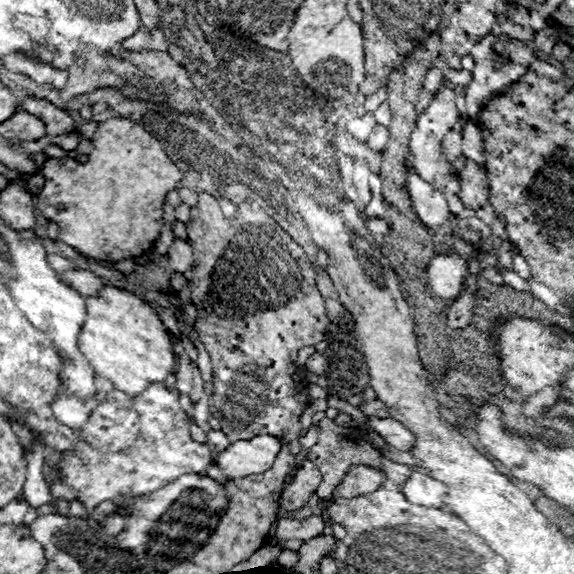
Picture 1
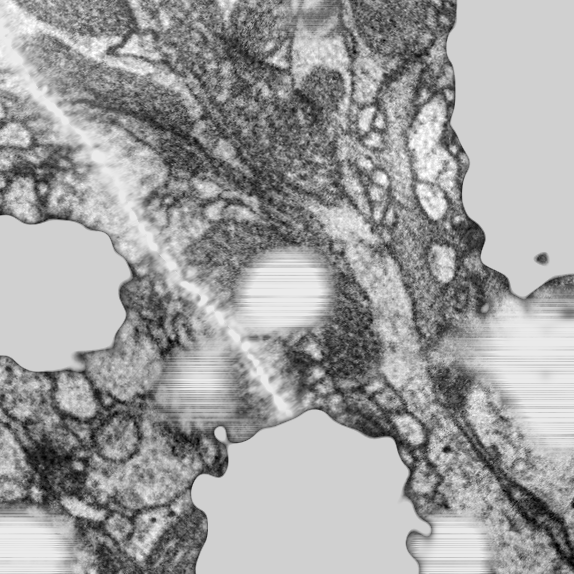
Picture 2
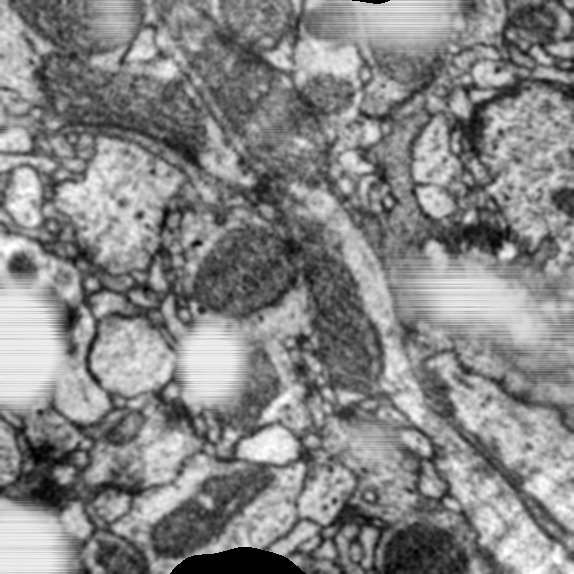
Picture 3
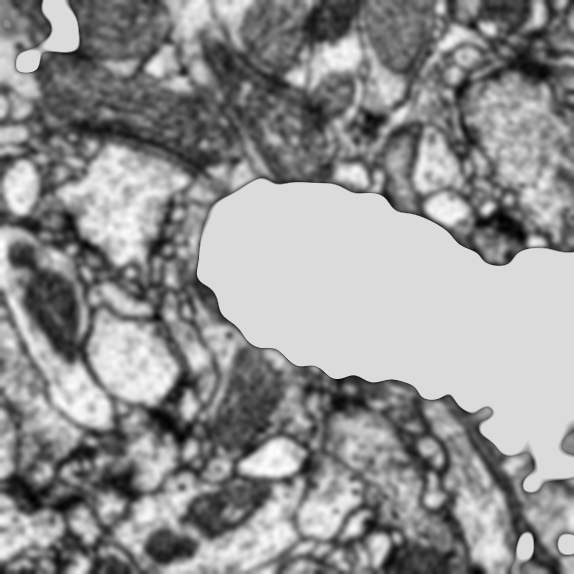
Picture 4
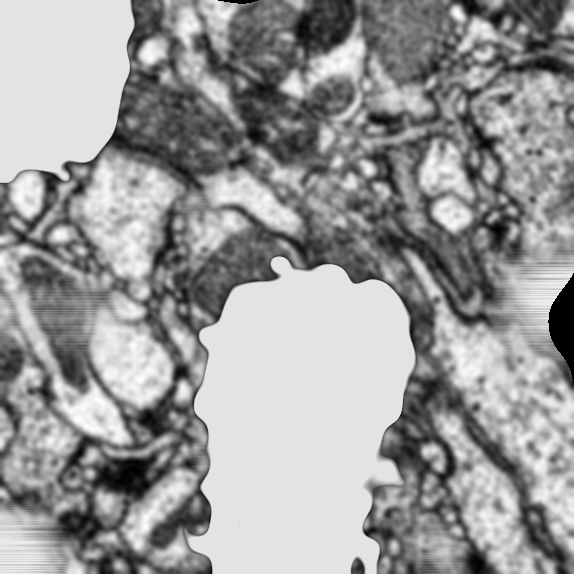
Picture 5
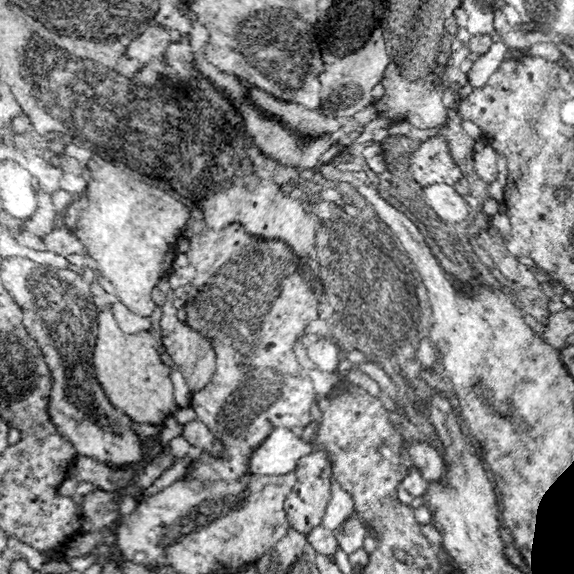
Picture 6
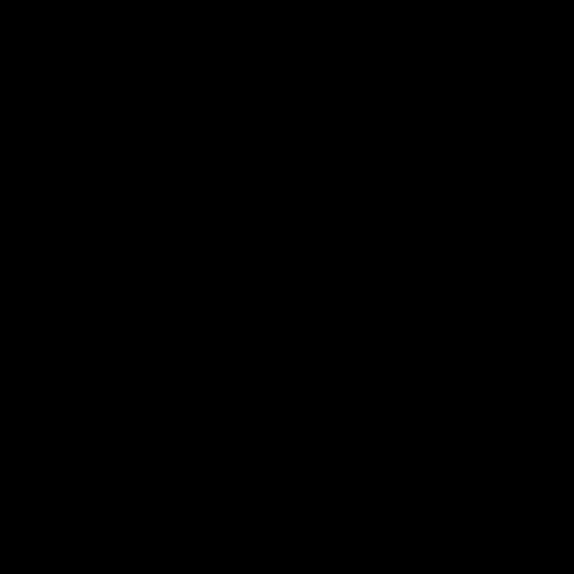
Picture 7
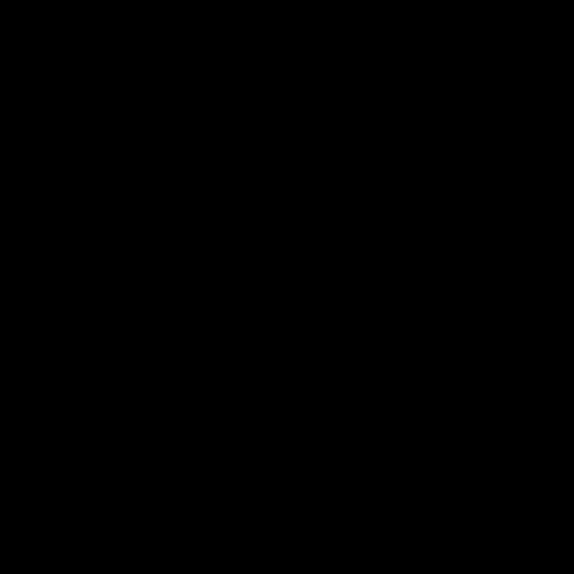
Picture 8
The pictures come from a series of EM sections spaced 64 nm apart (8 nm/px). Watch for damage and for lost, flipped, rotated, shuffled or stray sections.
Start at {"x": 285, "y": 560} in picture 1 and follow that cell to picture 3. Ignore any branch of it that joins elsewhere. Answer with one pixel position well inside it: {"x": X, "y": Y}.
{"x": 327, "y": 550}

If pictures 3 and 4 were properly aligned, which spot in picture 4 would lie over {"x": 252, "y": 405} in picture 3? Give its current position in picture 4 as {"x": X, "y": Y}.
{"x": 250, "y": 418}

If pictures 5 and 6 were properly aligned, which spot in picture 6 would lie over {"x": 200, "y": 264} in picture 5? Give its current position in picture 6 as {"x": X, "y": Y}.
{"x": 202, "y": 280}

